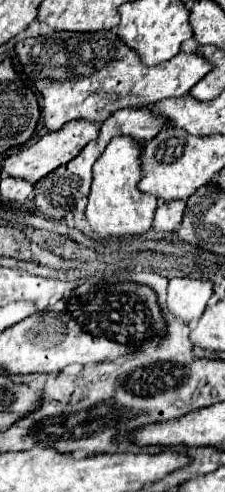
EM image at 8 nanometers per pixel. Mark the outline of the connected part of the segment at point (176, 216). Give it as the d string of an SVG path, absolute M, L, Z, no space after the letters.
M174 200L174 202L160 202L154 214L154 230L158 232L176 232L182 222L186 202Z

